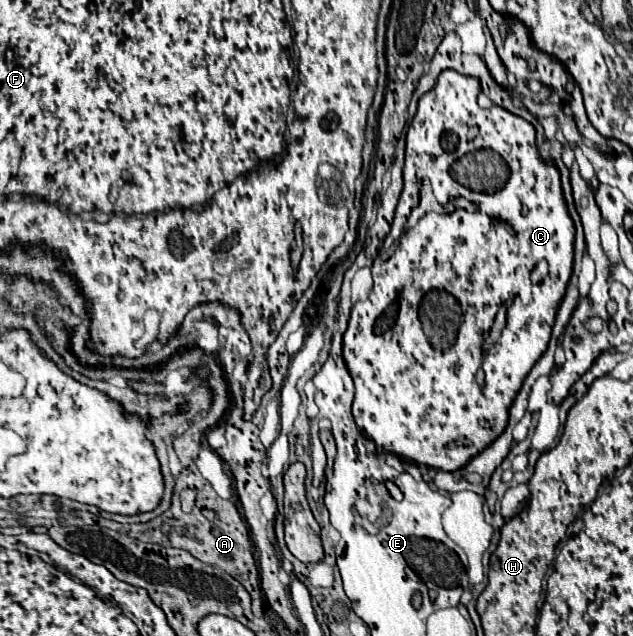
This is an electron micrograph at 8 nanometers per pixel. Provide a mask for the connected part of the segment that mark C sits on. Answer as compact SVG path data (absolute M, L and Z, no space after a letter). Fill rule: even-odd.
M446 69L440 73L436 87L420 97L418 111L406 135L404 191L392 231L384 239L372 265L374 287L366 299L352 305L344 333L344 359L356 385L352 413L358 429L386 453L444 471L468 465L468 461L480 453L478 449L488 447L506 429L510 403L548 347L556 305L560 305L560 297L566 293L574 263L576 227L566 207L558 167L540 157L532 123L500 105L482 109L478 105L480 91L482 87L476 77ZM482 147L498 151L510 167L506 187L494 195L476 193L450 177L450 165L456 161L454 155ZM422 179L430 181L444 213L428 213L416 225L408 227L408 215L420 201ZM544 263L546 271L542 271L542 279L534 279L534 273L538 273ZM430 289L448 289L462 305L458 339L448 351L434 349L418 321L418 305ZM500 311L504 311L506 317L502 333L486 347L486 339L490 339Z

